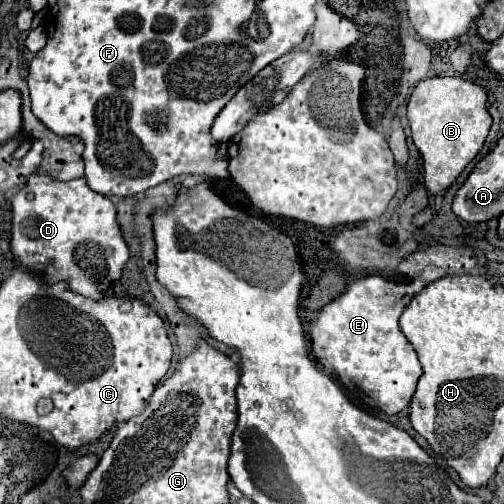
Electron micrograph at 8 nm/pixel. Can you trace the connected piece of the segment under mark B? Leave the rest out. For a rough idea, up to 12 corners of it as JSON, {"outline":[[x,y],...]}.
{"outline":[[416,85],[406,115],[432,195],[448,189],[492,127],[480,85]]}

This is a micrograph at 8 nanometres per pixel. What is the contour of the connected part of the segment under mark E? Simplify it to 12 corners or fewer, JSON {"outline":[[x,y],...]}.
{"outline":[[364,277],[318,331],[340,383],[396,415],[422,377],[398,327],[424,279]]}

